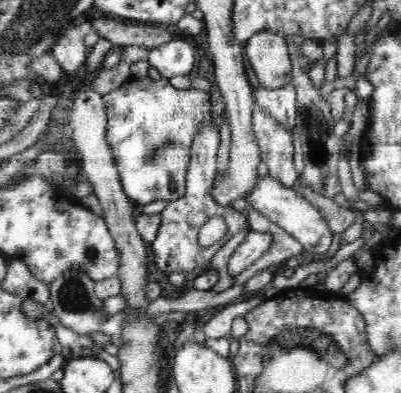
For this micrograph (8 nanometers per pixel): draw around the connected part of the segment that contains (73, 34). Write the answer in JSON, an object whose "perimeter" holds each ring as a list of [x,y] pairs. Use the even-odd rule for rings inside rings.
{"perimeter":[[[86,20],[77,26],[68,26],[56,38],[56,43],[51,51],[53,59],[59,63],[64,72],[74,73],[85,65],[88,53],[84,38],[91,30],[92,25],[89,20]]]}

